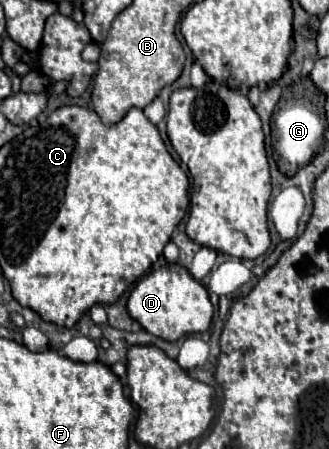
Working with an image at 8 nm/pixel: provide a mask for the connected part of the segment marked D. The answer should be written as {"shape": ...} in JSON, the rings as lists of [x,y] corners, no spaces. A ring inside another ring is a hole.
{"shape":[[[177,263],[147,273],[131,291],[127,311],[147,333],[165,341],[179,341],[187,335],[203,333],[209,329],[213,319],[213,305],[209,301],[207,289]]]}

